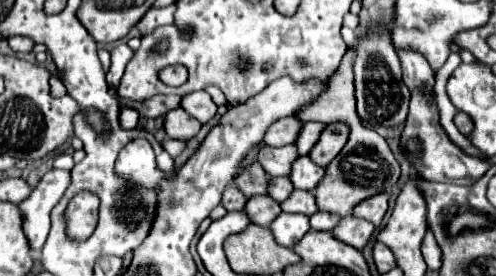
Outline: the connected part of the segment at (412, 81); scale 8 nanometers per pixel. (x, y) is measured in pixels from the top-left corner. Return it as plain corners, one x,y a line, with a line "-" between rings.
414,50
398,52
398,58
402,62
402,72
404,72
404,82
410,90
414,88
432,88
434,86
434,72
430,70
428,62
422,58
422,54

